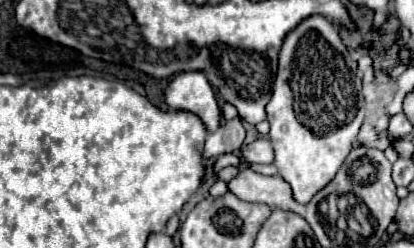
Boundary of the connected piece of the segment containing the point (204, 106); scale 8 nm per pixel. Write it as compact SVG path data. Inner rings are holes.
M202 72L176 74L168 84L164 96L170 110L184 110L196 114L208 134L212 134L220 126L220 108L214 90Z

